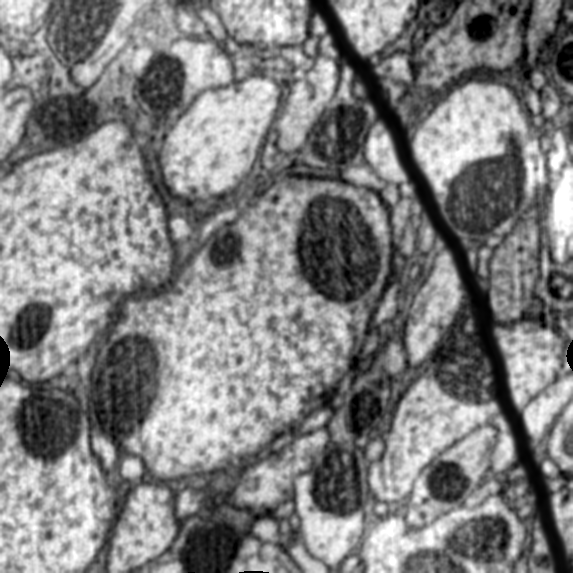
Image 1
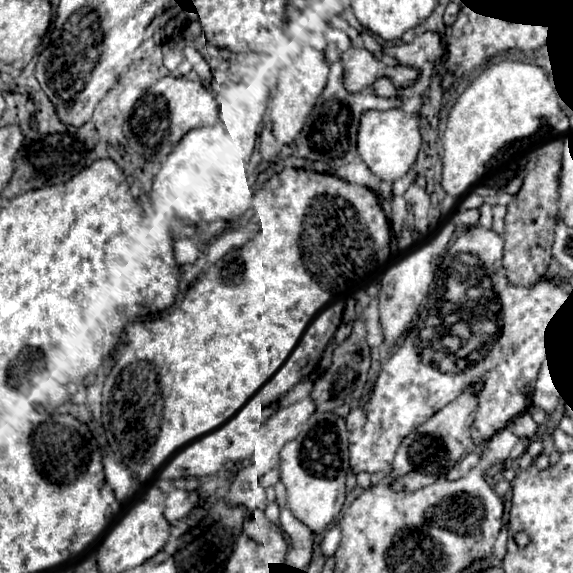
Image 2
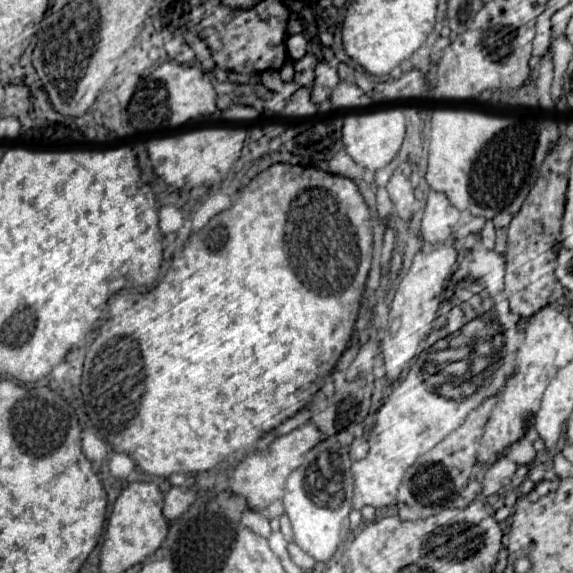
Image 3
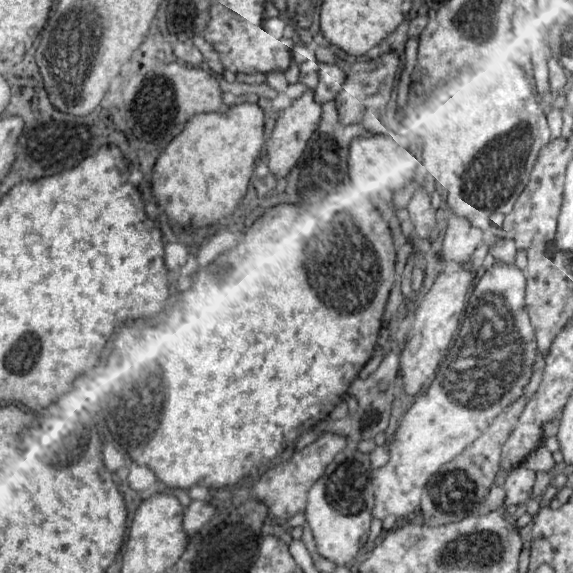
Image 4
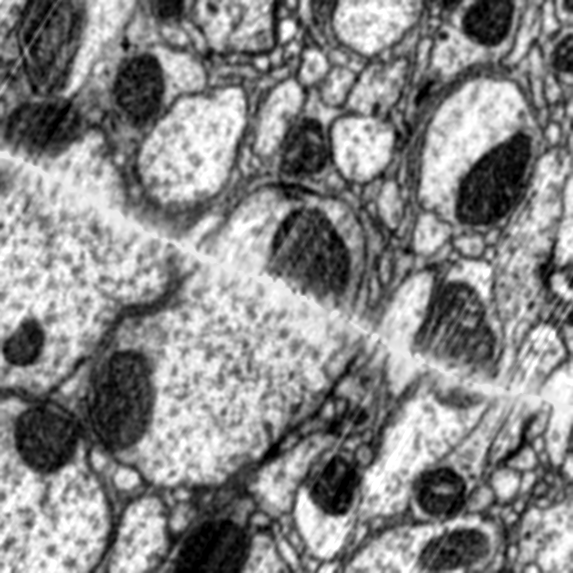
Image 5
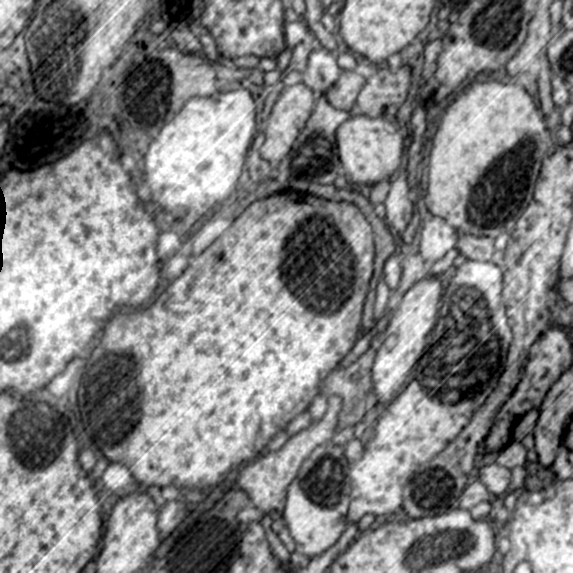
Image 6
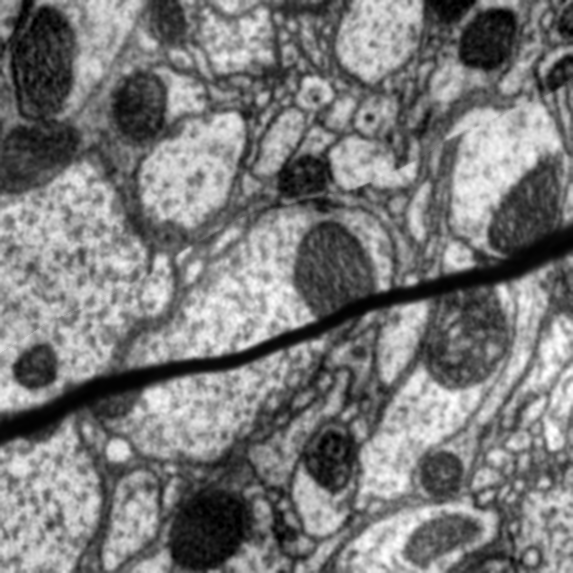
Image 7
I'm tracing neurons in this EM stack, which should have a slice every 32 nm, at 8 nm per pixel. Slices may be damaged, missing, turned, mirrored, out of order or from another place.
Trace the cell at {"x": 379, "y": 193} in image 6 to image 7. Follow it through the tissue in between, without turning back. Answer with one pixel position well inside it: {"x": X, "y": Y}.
{"x": 396, "y": 206}

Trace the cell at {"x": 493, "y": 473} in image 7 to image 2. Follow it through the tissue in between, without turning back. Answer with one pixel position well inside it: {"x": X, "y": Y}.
{"x": 468, "y": 464}

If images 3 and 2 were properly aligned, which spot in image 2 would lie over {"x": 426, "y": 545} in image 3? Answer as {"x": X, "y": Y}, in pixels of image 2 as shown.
{"x": 423, "y": 515}

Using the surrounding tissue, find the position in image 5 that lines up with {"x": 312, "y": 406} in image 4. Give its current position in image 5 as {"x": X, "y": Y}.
{"x": 299, "y": 405}

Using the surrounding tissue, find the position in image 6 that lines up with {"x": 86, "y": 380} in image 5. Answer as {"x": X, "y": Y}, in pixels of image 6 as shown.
{"x": 77, "y": 377}

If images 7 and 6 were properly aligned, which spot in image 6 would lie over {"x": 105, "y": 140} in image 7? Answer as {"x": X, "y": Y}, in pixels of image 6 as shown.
{"x": 114, "y": 125}

